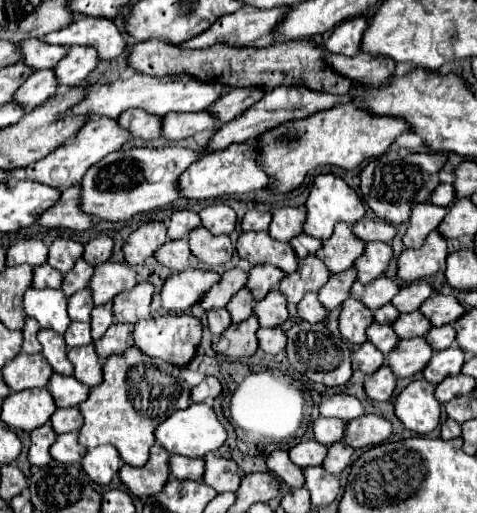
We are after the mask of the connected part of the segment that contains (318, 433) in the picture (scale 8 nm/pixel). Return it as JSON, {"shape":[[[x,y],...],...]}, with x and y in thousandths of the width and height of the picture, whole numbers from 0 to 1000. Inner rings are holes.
{"shape":[[[669,811],[656,823],[656,850],[665,862],[694,869],[698,862],[715,858],[723,846],[723,823],[719,819],[702,819],[702,815],[677,815]]]}

